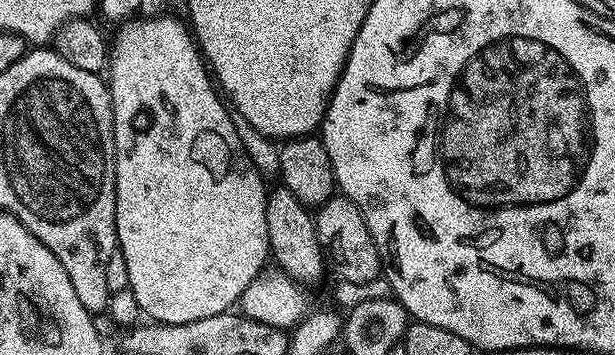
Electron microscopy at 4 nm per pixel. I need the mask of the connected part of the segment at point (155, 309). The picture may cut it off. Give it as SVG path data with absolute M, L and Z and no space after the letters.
M162 16L159 18L143 18L134 17L132 20L124 23L120 27L121 30L117 34L117 39L112 39L111 49L109 51L109 61L107 63L107 85L109 88L109 99L113 105L113 131L115 132L115 192L117 199L115 200L115 224L117 225L117 245L123 252L123 260L127 264L127 276L129 277L129 291L135 296L135 300L139 300L139 308L142 315L146 319L154 322L163 322L165 325L171 324L187 324L191 320L203 320L207 316L215 316L216 314L224 314L232 311L238 305L243 296L243 292L253 281L257 275L266 269L267 263L270 261L269 241L267 240L267 204L265 203L265 195L267 193L266 179L262 178L259 171L256 170L255 164L252 163L251 156L244 150L243 142L239 140L238 133L235 132L235 126L231 122L230 107L223 101L222 95L219 93L218 87L215 85L214 79L211 77L210 71L207 69L207 63L199 49L197 42L190 27L181 18L177 16Z

